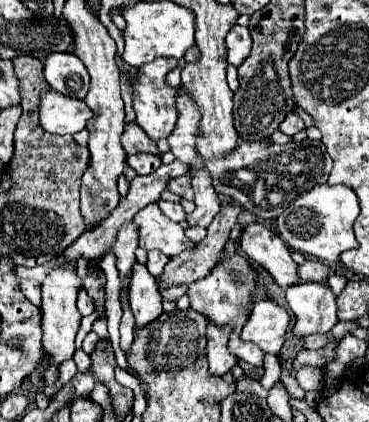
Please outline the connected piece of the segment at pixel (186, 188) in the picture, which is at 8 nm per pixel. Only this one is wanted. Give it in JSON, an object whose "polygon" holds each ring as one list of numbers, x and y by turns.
{"polygon":[[178,176,174,180,168,182,166,186,170,192,178,194,180,198,186,198,186,200,194,200,194,192,192,192,192,184,190,184,190,176]]}

